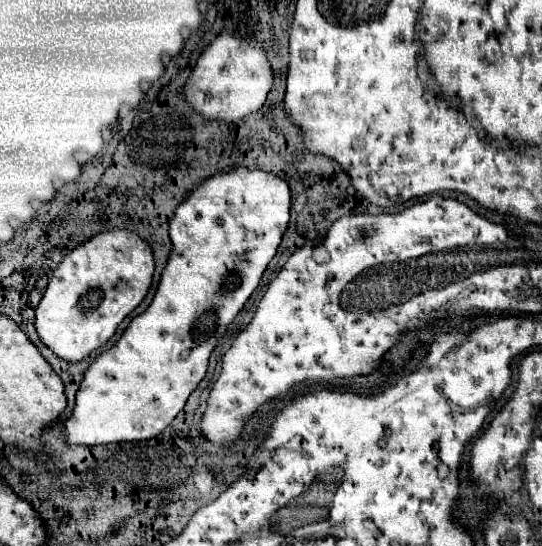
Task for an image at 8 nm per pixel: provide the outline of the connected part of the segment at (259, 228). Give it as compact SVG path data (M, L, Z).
M236 167L236 169L228 171L228 173L210 177L200 187L196 187L182 205L178 205L176 217L172 217L172 221L170 221L172 251L170 251L168 263L166 263L166 267L162 271L162 279L160 279L160 285L156 289L154 301L150 303L150 307L142 315L138 315L136 319L130 321L128 329L122 333L122 337L116 341L116 345L110 351L104 351L102 355L98 355L96 361L84 373L82 385L80 385L80 389L76 393L76 407L74 407L72 415L64 421L62 439L64 439L66 445L92 447L92 445L108 445L108 443L122 443L122 441L146 441L146 439L152 439L158 433L162 433L174 421L174 417L184 409L184 405L188 401L188 395L204 379L206 367L208 367L208 357L210 357L212 349L216 347L218 339L226 333L228 323L232 323L232 319L238 315L238 311L242 309L242 305L248 301L248 297L258 287L258 283L262 279L262 273L266 271L268 263L276 255L276 249L278 249L278 245L282 241L282 235L284 235L284 231L288 227L288 219L290 219L290 189L288 189L288 183L284 179L272 175L272 173L250 171L246 167Z

